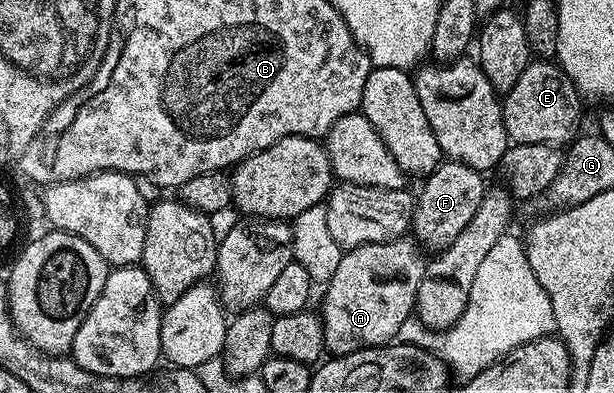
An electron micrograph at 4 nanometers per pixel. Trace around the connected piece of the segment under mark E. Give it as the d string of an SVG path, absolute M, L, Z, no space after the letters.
M539 57L528 63L525 73L517 77L517 85L505 92L501 102L503 124L512 144L567 145L580 134L579 122L583 119L584 100L558 62Z

